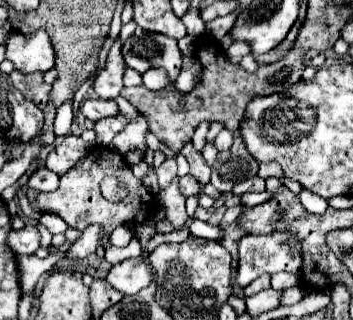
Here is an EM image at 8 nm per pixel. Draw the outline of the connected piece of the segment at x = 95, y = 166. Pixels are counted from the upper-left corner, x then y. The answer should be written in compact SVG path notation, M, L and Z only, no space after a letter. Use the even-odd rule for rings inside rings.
M96 147L86 157L82 157L66 175L60 177L58 189L52 193L38 193L36 203L42 213L54 213L54 215L62 217L74 229L84 231L90 225L100 225L102 233L104 233L102 247L110 249L110 233L116 227L144 223L146 219L150 219L156 213L156 209L148 207L148 205L154 205L154 197L148 193L148 189L142 185L142 181L134 177L126 159L122 155L114 155L114 151L106 151L106 155L100 155L100 153L104 153L104 147ZM104 177L116 177L120 183L126 185L128 195L120 203L110 203L102 197L100 181Z

